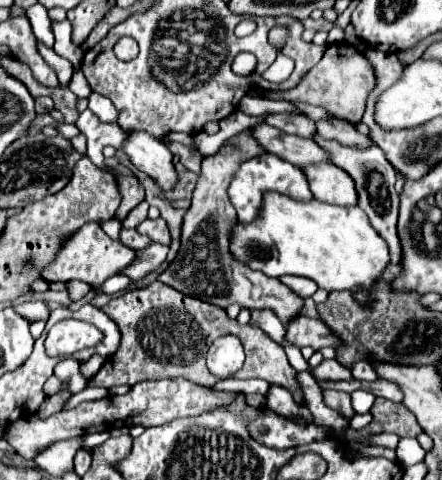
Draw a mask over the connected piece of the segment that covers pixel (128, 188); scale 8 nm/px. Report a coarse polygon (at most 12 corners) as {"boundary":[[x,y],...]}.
{"boundary":[[124,161],[117,175],[122,202],[116,218],[126,214],[144,200],[144,188]]}

